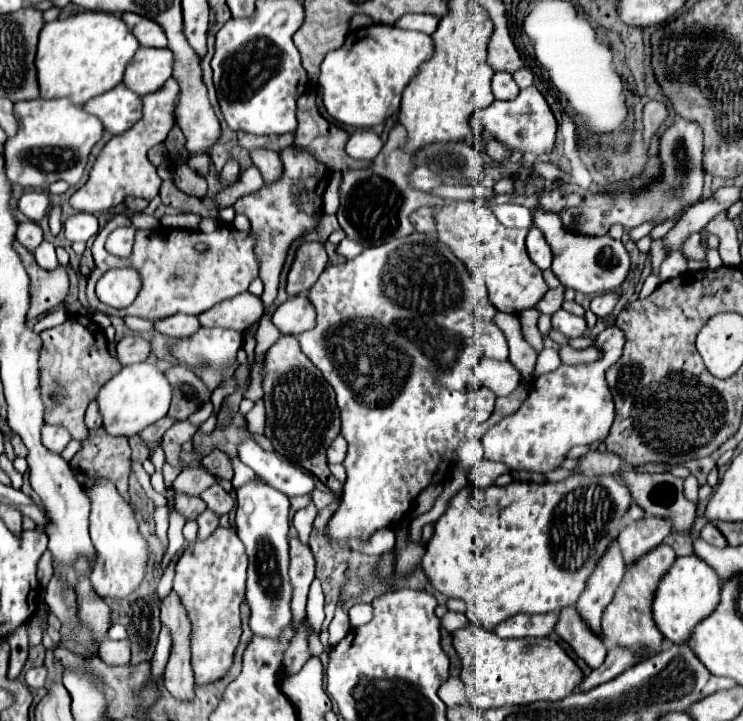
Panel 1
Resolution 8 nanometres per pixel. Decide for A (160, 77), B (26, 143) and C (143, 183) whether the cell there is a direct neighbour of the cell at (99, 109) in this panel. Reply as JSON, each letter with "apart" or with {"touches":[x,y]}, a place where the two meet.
{"A":{"touches":[130,89]},"B":{"touches":[94,116]},"C":{"touches":[134,122]}}

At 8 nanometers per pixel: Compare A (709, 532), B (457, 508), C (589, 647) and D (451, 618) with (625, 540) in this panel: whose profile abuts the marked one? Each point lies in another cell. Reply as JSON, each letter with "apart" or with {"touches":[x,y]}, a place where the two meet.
{"A":"apart","B":{"touches":[619,531]},"C":"apart","D":"apart"}

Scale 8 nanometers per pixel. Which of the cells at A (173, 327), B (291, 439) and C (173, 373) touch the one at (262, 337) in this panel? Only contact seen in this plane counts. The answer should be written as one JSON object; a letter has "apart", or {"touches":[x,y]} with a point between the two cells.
{"A":"apart","B":{"touches":[271,345]},"C":"apart"}

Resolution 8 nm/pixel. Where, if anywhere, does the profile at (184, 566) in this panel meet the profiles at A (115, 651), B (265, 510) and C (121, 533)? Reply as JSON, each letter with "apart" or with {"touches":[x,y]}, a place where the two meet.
{"A":"apart","B":{"touches":[248,561]},"C":"apart"}

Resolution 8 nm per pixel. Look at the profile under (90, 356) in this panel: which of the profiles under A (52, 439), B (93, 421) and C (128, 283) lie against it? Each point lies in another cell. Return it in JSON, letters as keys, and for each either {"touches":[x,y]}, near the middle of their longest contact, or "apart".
{"A":{"touches":[61,426]},"B":{"touches":[84,414]},"C":"apart"}

